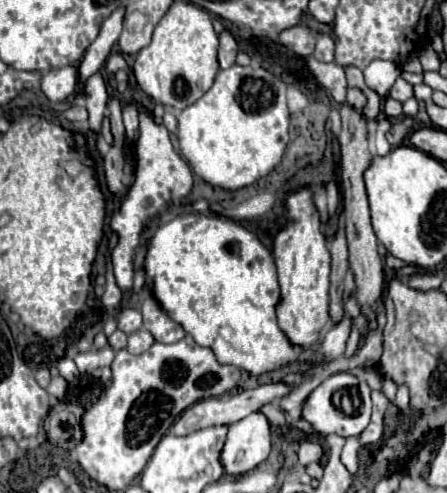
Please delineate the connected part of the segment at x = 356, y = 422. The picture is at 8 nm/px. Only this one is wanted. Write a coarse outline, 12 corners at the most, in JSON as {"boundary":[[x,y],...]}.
{"boundary":[[328,376],[302,404],[324,436],[348,438],[370,422],[370,386]]}

